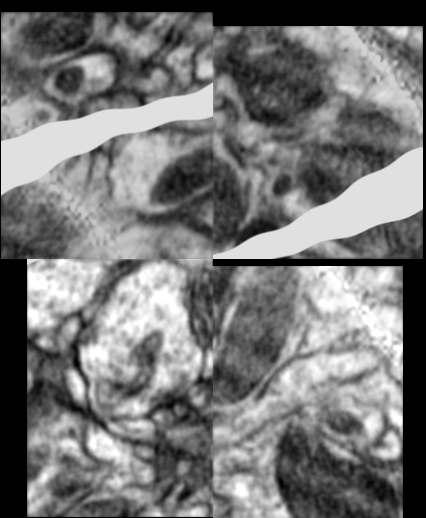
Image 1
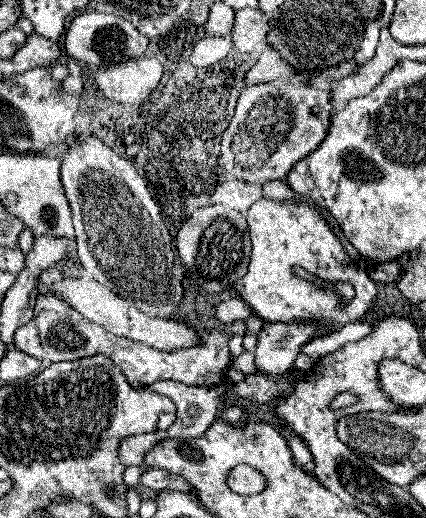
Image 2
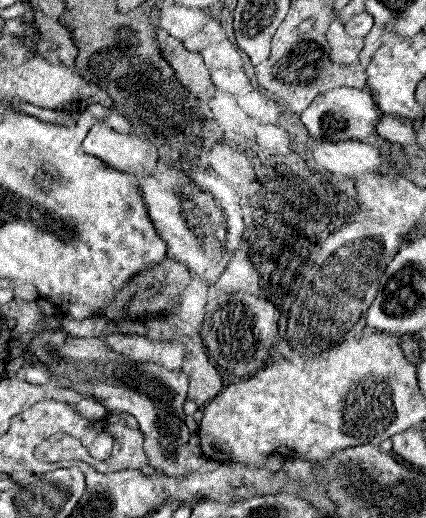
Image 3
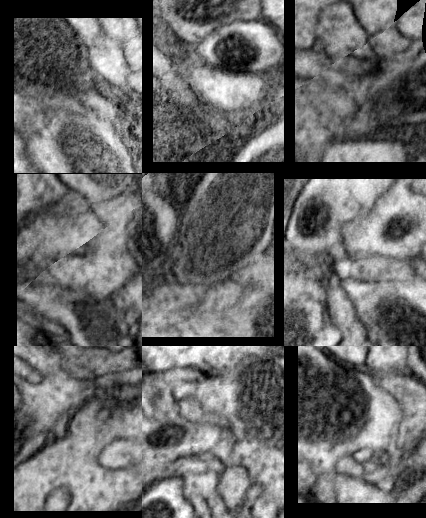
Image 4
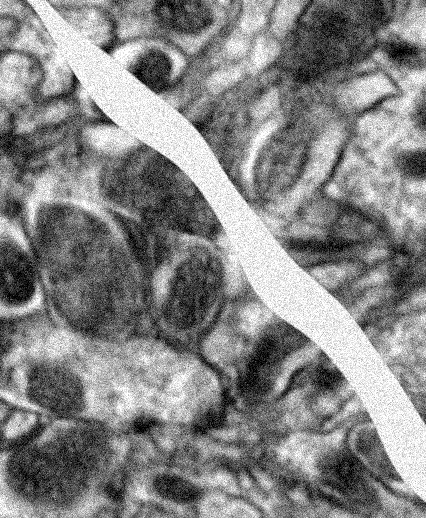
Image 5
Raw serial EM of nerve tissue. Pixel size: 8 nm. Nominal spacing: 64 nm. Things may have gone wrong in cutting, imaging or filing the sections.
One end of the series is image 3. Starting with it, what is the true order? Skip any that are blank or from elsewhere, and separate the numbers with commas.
3, 5, 4, 2, 1

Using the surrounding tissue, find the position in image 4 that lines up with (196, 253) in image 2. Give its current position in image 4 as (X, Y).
(153, 230)

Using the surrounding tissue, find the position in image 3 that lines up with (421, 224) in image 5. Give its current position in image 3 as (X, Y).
(73, 290)

